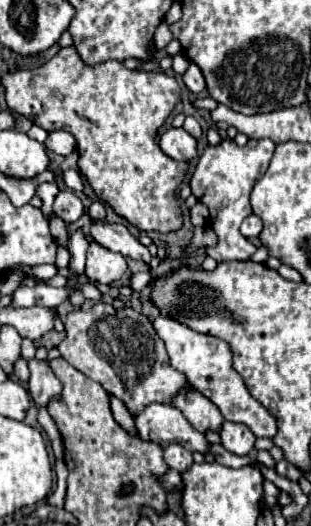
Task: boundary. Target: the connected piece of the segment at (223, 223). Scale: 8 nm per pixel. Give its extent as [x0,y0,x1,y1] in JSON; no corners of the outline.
[191,138,275,262]

